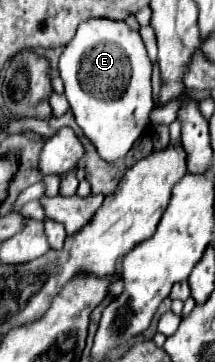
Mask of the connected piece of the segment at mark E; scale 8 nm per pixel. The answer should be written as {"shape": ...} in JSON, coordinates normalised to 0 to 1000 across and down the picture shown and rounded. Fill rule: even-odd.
{"shape":[[[419,50],[363,72],[353,99],[298,133],[270,177],[307,238],[307,276],[344,309],[353,343],[437,398],[456,431],[502,448],[567,442],[633,381],[698,348],[707,271],[707,171],[660,105],[577,61]]]}

